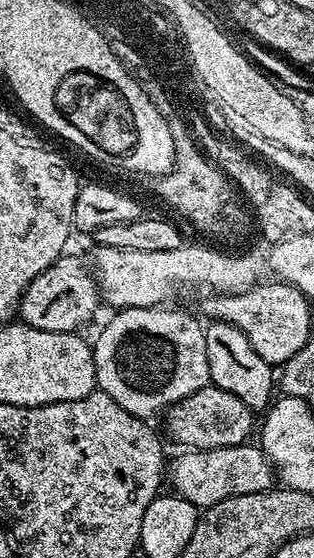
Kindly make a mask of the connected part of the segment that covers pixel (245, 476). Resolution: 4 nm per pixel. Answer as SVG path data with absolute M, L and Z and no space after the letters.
M247 442L217 448L216 450L186 450L168 464L168 484L173 491L192 502L200 510L213 506L234 495L256 494L257 491L268 491L275 487L276 473L270 459L262 452L261 447Z

